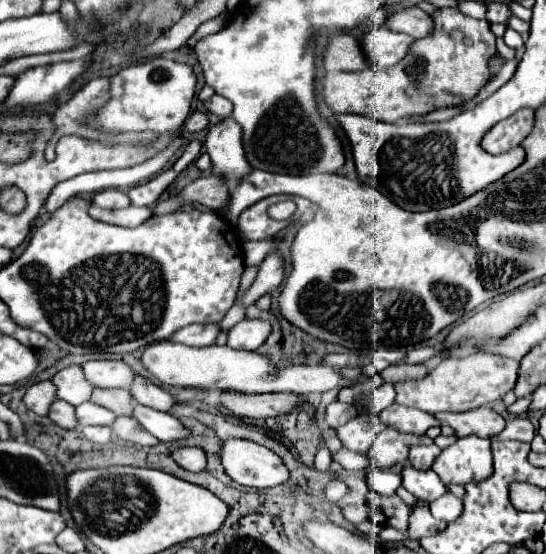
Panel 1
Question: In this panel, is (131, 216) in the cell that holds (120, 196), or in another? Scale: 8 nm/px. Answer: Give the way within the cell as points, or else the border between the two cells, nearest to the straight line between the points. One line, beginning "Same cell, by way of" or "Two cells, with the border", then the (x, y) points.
Two cells, with the border (93, 204), (96, 204), (97, 206), (106, 209), (115, 210), (125, 209), (130, 205)

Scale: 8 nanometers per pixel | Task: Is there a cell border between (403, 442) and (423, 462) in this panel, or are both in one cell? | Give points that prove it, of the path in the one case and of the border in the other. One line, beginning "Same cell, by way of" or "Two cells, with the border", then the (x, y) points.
Two cells, with the border (407, 463), (410, 447), (416, 445), (431, 445), (432, 443)

